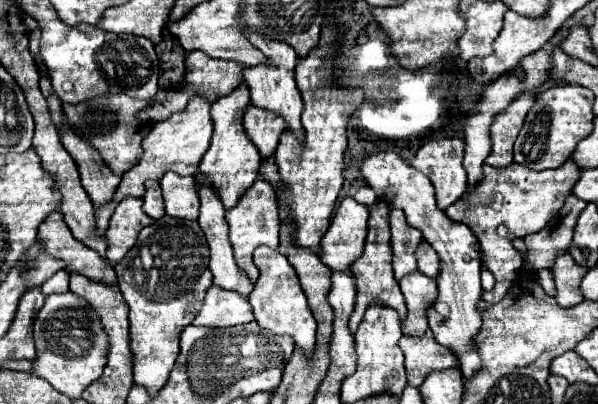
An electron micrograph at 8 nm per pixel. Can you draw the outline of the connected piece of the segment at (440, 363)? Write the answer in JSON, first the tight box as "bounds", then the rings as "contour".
{"bounds":[400,329,458,387],"contour":[[[430,329],[422,337],[404,335],[400,339],[400,349],[406,357],[404,365],[408,373],[408,385],[412,387],[420,387],[426,375],[430,375],[432,371],[444,371],[458,365],[454,355],[450,355],[450,351],[438,345]]]}

